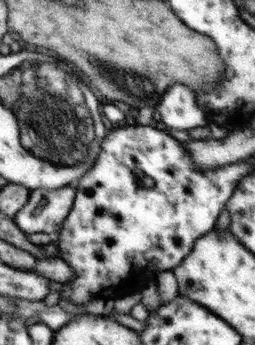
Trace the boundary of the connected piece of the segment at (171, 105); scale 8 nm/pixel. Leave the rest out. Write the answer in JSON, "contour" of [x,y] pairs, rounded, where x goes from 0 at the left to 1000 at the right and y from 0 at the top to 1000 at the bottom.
{"contour":[[[678,243],[639,272],[608,319],[624,325],[631,351],[655,371],[733,380],[773,365],[824,362],[757,270],[725,243]]]}

